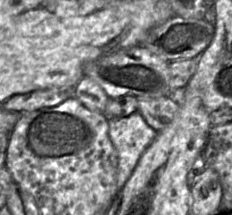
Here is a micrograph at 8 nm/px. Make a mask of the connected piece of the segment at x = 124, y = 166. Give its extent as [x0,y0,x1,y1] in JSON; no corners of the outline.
[108,111,158,191]

